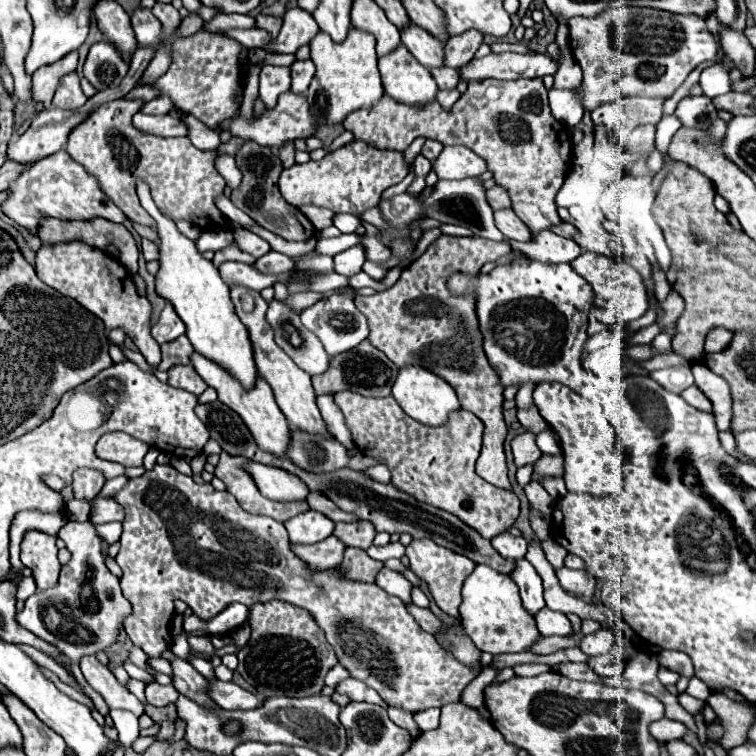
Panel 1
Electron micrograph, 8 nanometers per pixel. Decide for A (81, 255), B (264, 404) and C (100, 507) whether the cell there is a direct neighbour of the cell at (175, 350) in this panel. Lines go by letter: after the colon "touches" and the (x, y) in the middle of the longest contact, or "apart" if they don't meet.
A: touches (161, 357)
B: touches (190, 356)
C: apart

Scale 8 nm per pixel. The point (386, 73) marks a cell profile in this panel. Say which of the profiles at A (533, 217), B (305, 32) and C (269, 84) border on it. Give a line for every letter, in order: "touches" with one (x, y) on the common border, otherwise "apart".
A: touches (405, 103)
B: apart
C: apart

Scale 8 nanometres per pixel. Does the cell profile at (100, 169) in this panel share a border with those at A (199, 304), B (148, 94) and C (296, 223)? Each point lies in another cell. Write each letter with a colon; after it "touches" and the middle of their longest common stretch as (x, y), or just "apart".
A: touches (153, 202)
B: touches (135, 98)
C: touches (237, 149)

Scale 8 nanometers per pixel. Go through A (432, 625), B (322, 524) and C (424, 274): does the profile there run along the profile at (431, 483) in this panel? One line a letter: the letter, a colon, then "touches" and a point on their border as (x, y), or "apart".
A: apart
B: apart
C: touches (480, 452)

